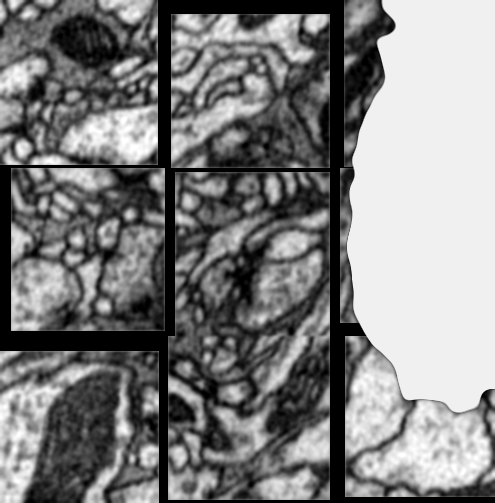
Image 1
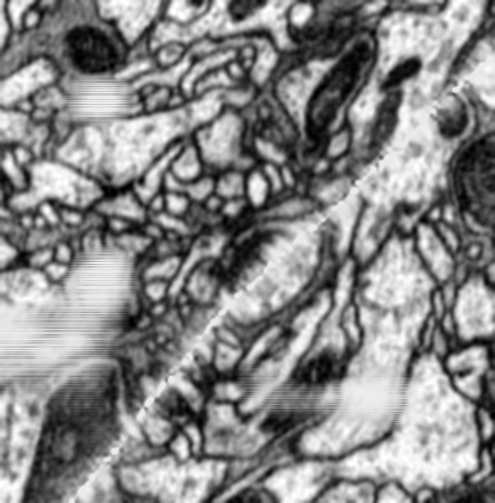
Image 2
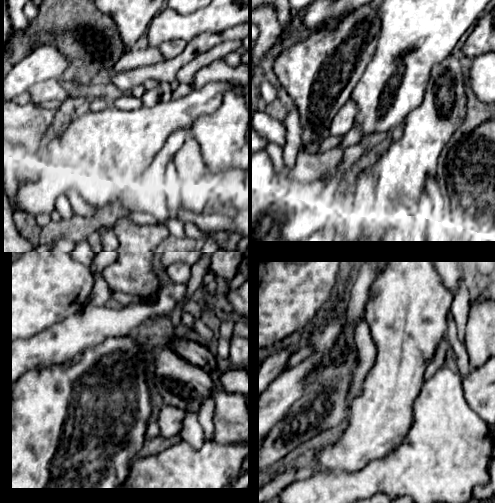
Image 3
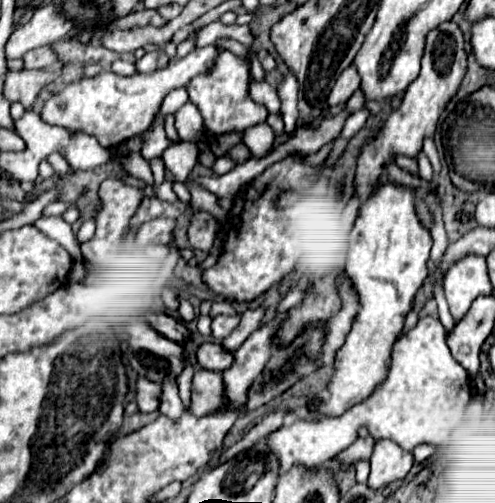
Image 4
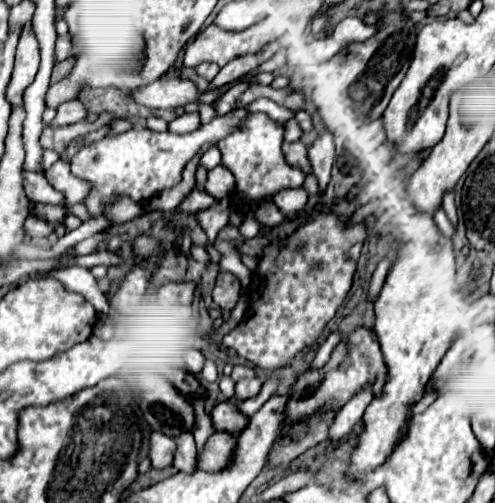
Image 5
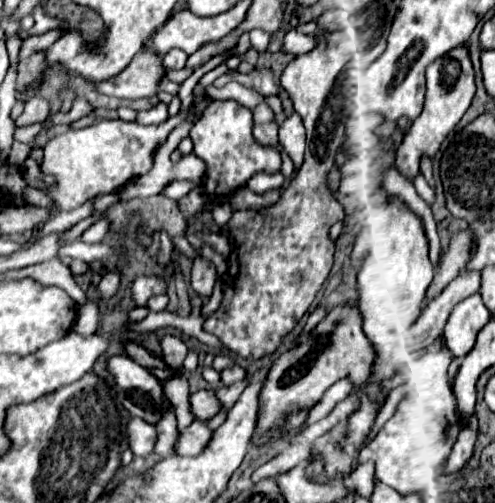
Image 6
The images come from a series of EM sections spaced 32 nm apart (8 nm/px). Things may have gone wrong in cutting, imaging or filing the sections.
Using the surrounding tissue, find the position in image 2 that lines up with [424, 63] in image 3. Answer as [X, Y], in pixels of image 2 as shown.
[422, 82]

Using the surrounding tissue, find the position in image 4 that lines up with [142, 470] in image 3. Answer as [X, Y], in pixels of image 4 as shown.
[124, 448]

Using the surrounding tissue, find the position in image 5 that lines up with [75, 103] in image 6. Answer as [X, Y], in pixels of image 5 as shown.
[104, 111]

